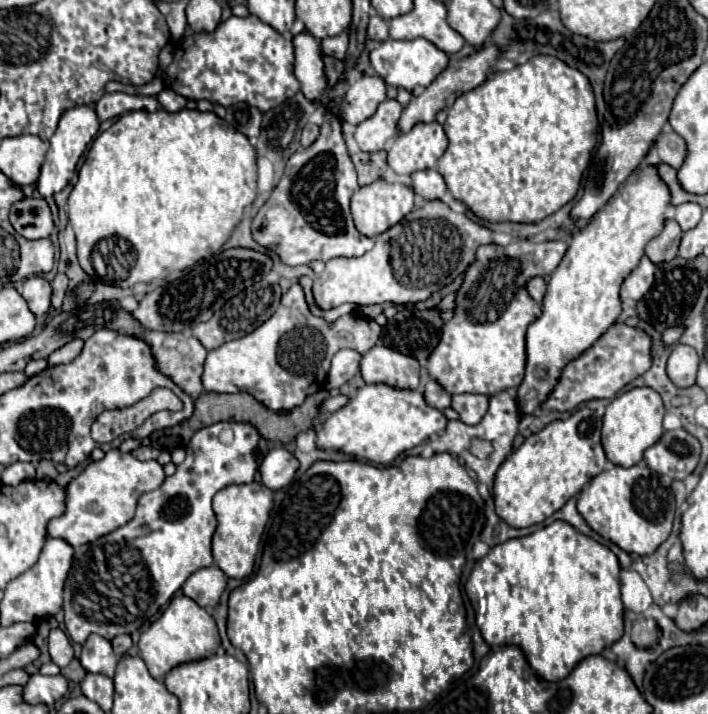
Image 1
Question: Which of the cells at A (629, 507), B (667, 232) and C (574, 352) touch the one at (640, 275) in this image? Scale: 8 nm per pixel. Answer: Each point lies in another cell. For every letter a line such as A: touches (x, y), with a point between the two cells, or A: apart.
A: apart
B: touches (650, 259)
C: touches (625, 278)

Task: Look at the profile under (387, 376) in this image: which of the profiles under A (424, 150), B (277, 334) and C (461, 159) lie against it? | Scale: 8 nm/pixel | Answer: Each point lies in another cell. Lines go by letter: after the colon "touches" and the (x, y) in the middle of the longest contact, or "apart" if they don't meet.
A: apart
B: touches (371, 348)
C: apart

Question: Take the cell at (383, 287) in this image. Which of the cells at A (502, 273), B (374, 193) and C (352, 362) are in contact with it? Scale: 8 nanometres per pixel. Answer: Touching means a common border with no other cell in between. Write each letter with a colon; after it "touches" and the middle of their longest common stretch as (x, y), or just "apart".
A: touches (475, 255)
B: touches (397, 222)
C: apart

